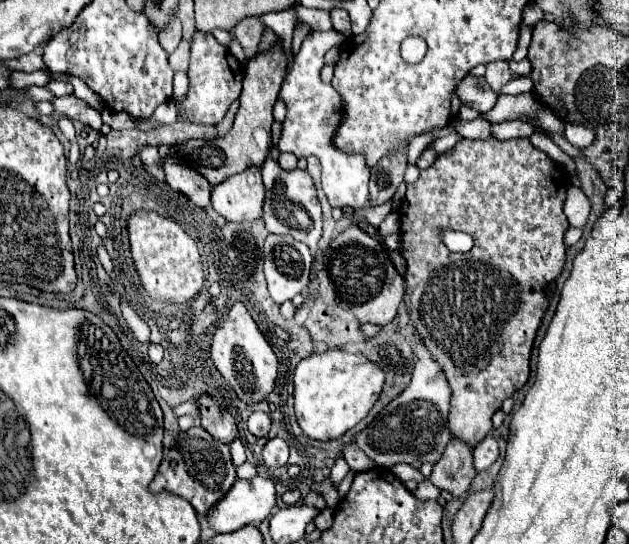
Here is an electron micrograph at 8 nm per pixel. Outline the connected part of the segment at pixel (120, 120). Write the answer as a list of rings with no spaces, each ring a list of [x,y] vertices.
[[[105,108],[101,112],[101,117],[104,124],[108,124],[112,129],[124,130],[137,128],[139,120],[135,120],[126,112],[113,112],[109,108]]]

